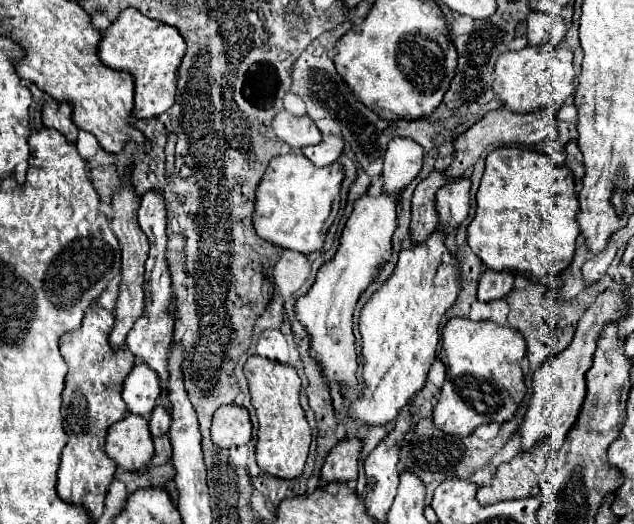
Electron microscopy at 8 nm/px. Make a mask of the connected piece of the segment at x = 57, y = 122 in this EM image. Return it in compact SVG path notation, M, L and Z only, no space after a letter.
M49 99L43 105L43 123L45 127L57 129L61 135L65 135L67 141L77 139L77 125L73 121L73 109L69 103L61 103L55 99Z

